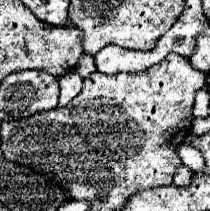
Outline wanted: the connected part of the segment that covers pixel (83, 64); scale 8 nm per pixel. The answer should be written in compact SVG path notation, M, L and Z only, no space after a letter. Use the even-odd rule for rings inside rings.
M81 55L81 59L77 61L75 71L77 71L83 79L87 79L91 73L97 71L97 69L95 69L95 59L93 59L91 55Z

